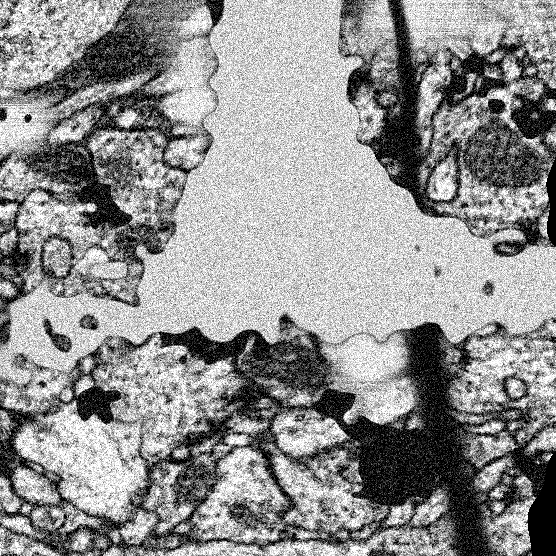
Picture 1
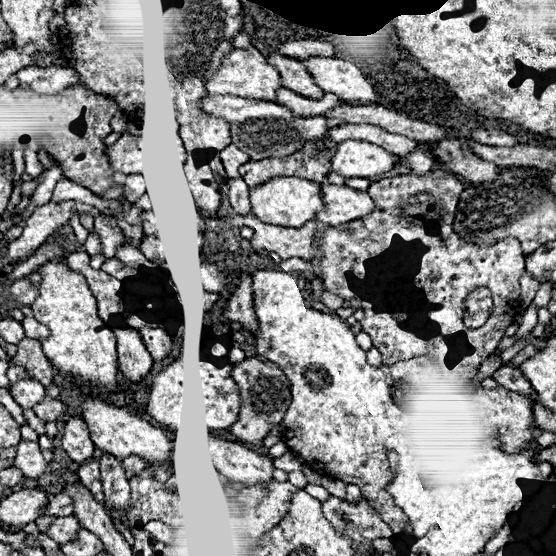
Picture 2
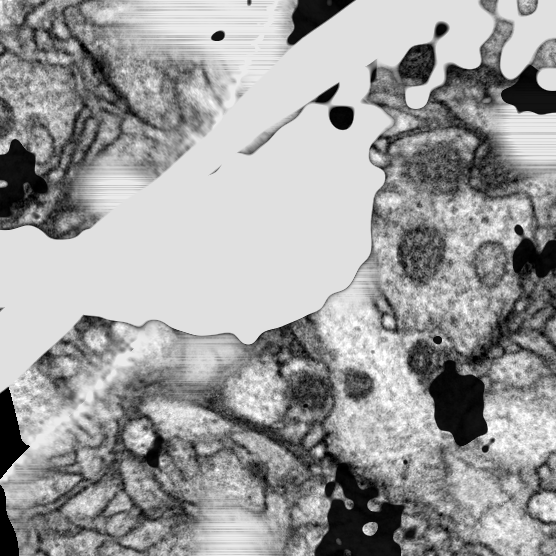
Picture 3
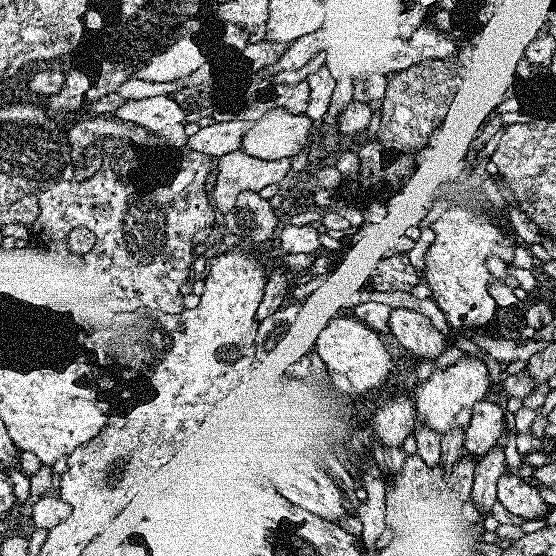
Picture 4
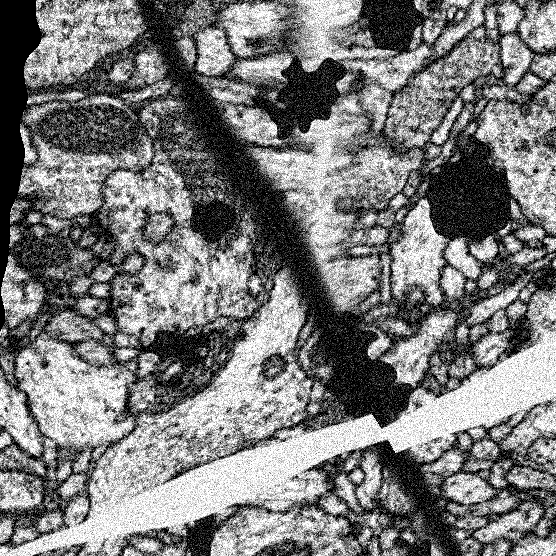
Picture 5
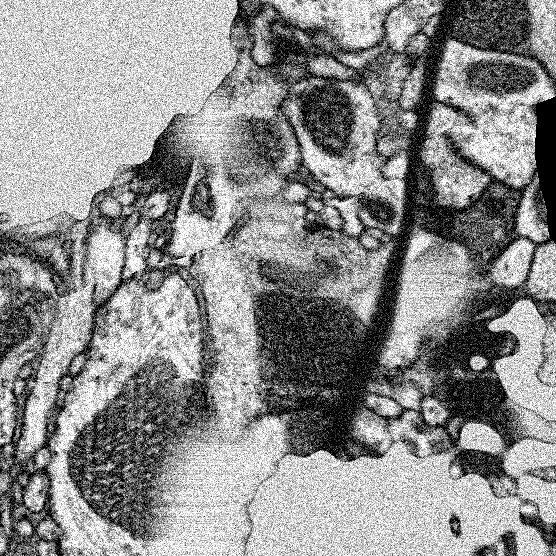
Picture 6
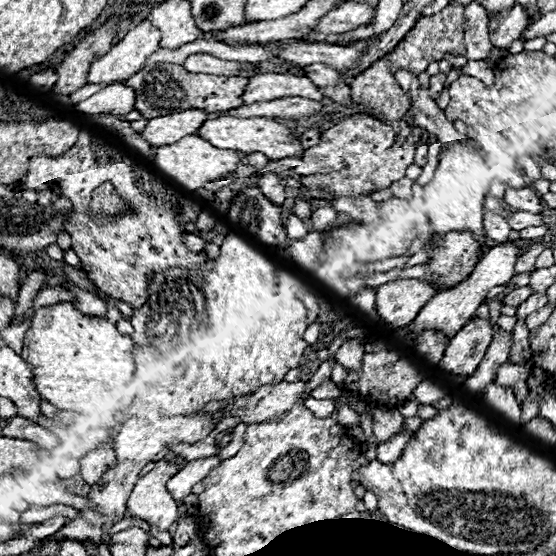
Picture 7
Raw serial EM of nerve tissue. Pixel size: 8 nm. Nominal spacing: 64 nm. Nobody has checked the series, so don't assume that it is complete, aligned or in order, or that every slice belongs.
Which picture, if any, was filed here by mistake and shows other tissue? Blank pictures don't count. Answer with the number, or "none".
6

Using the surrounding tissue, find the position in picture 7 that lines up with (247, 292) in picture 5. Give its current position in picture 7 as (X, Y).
(195, 246)

